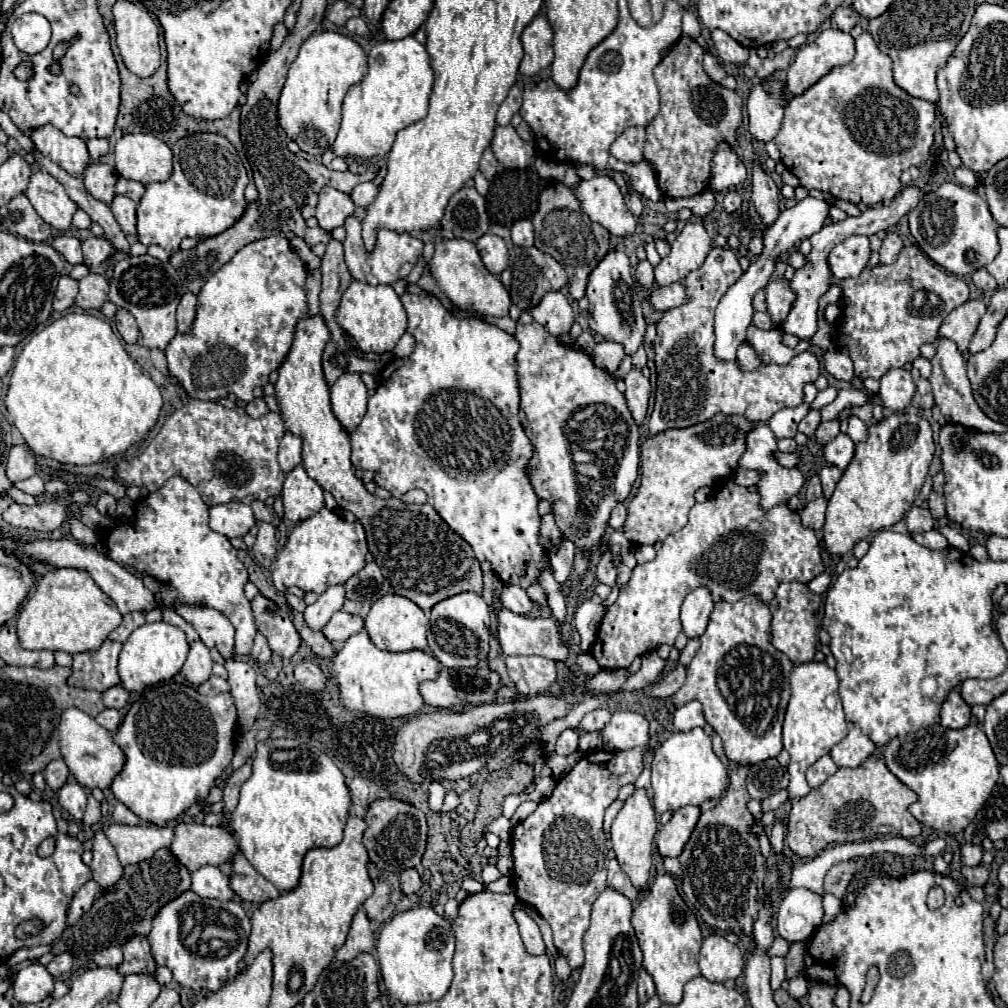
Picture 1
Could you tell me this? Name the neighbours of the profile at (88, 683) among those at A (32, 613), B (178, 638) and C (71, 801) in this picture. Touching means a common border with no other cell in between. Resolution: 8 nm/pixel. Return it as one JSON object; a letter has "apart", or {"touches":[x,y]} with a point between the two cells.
{"A":{"touches":[91,649]},"B":{"touches":[117,663]},"C":"apart"}

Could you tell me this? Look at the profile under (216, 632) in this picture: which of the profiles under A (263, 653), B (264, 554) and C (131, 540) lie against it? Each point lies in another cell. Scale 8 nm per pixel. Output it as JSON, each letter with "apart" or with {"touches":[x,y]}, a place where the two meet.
{"A":"apart","B":"apart","C":{"touches":[220,613]}}

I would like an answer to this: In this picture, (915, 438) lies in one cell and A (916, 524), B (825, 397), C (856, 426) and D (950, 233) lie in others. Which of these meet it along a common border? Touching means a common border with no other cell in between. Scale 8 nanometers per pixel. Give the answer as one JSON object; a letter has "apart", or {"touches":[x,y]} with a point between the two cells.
{"A":{"touches":[907,511]},"B":"apart","C":{"touches":[867,435]},"D":"apart"}

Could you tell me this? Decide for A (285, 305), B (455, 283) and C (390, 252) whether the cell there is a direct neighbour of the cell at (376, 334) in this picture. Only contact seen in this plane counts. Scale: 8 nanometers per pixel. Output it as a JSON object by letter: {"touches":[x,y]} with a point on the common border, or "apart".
{"A":"apart","B":"apart","C":{"touches":[371,283]}}

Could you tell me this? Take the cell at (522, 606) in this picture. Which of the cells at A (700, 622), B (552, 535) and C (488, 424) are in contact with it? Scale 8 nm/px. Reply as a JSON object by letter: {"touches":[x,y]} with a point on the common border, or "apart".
{"A":"apart","B":"apart","C":{"touches":[516,585]}}

